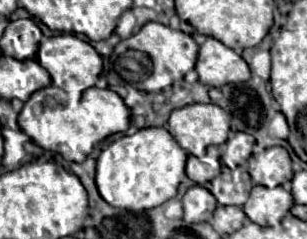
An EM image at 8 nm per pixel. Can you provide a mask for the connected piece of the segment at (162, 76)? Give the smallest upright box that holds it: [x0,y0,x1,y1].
[115,22,199,92]

